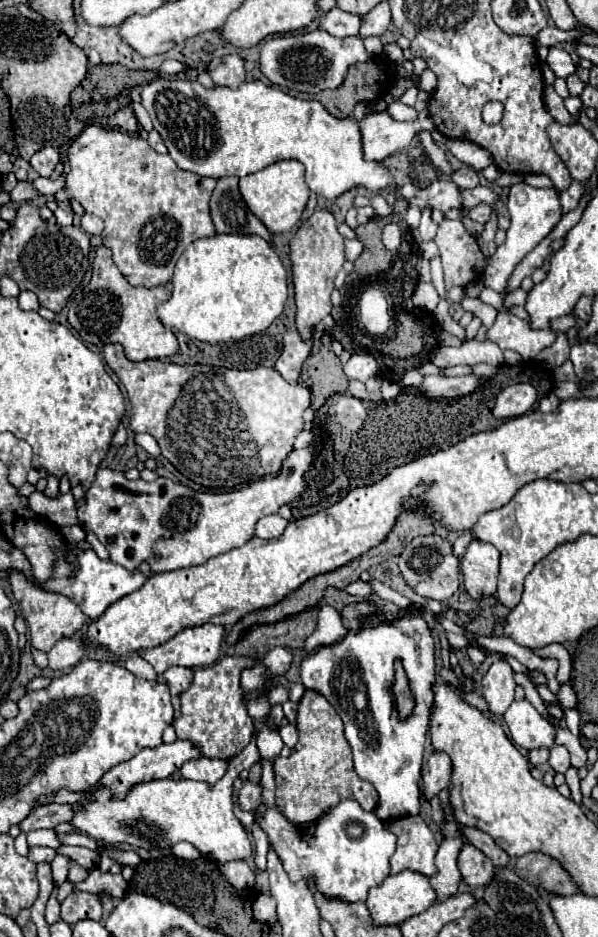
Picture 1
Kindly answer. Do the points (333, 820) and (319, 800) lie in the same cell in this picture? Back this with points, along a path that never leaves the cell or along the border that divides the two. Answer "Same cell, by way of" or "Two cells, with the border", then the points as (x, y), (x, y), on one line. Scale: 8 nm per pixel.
Two cells, with the border (310, 835), (312, 835), (312, 833), (314, 832), (315, 824), (319, 821), (319, 818), (322, 818), (332, 807), (338, 806), (343, 800), (352, 799)

